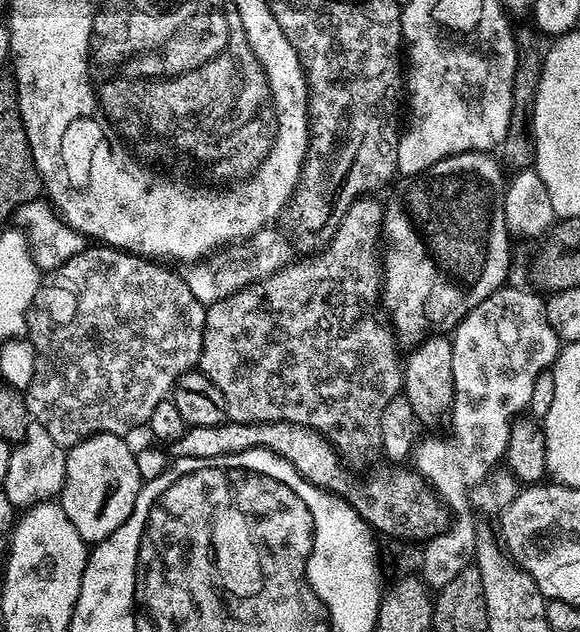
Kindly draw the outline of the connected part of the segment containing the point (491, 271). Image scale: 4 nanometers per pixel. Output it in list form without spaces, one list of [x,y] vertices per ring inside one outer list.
[[[466,151],[445,157],[437,161],[429,169],[425,169],[416,175],[408,175],[398,180],[399,188],[391,195],[391,200],[386,200],[383,213],[383,233],[381,236],[381,307],[391,314],[389,319],[390,326],[397,336],[398,342],[407,346],[407,349],[414,348],[416,345],[428,338],[429,333],[451,333],[457,324],[461,322],[485,297],[489,297],[508,282],[507,270],[511,267],[511,243],[512,236],[506,227],[505,209],[503,208],[503,198],[505,190],[504,168],[498,158],[482,151]]]

